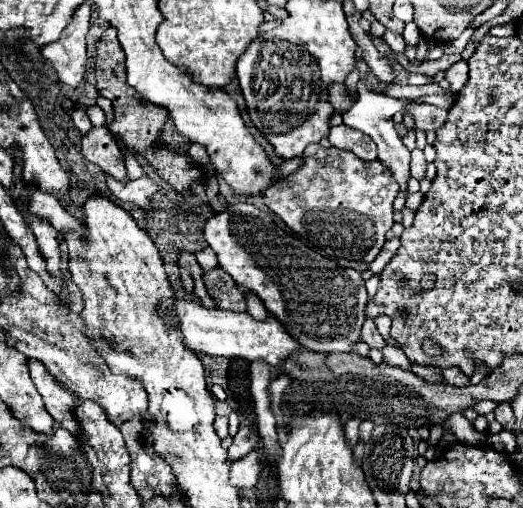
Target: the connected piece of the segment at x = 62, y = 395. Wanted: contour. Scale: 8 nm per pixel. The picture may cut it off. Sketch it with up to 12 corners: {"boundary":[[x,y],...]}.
{"boundary":[[40,361],[28,371],[54,421],[72,435],[78,399],[56,383]]}

